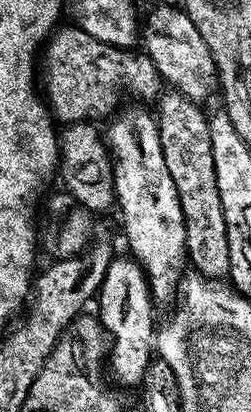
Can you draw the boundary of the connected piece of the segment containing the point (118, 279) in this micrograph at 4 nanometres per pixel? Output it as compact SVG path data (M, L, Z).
M112 258L99 286L97 318L103 330L109 336L109 375L123 387L139 387L143 376L152 366L153 336L157 330L155 311L151 297L151 287L147 283L147 274L134 258Z

